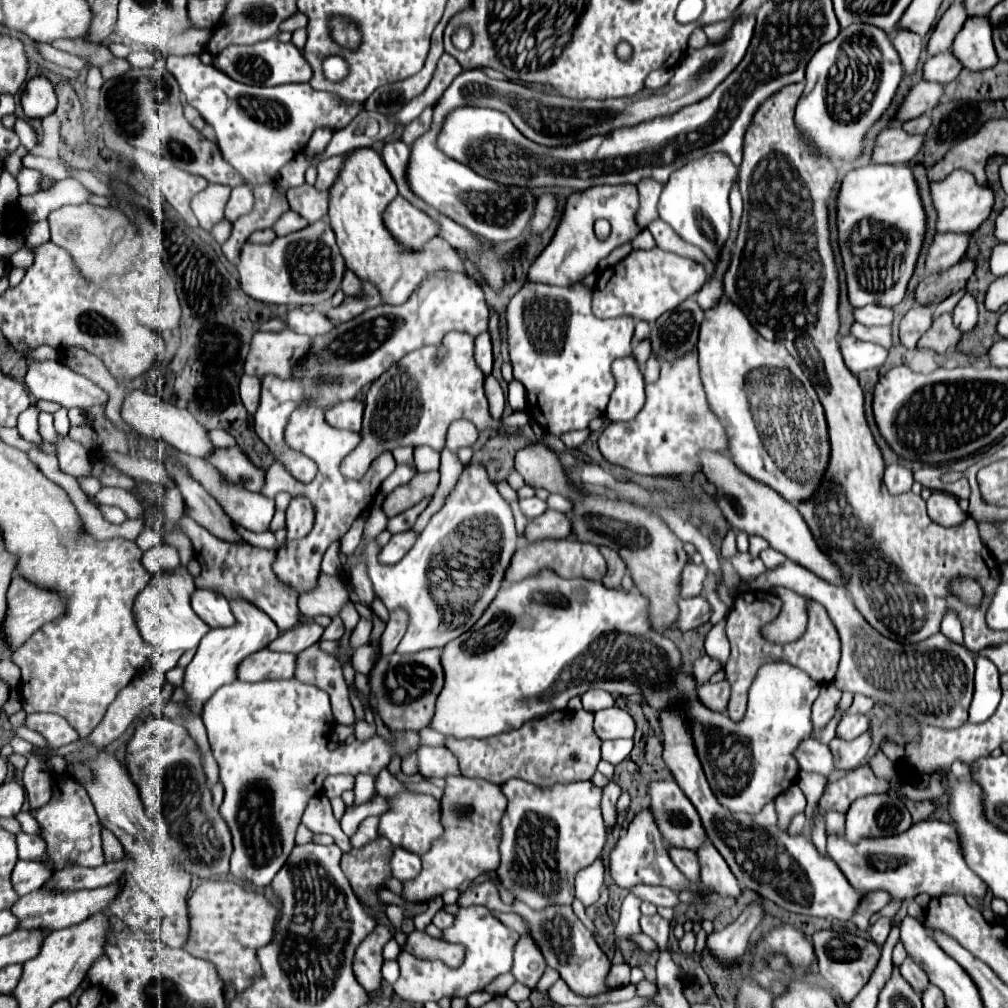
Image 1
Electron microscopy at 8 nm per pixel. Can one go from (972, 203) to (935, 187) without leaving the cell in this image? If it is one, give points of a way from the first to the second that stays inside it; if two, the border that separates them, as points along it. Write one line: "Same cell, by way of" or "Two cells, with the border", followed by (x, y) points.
Same cell, by way of (957, 202)

